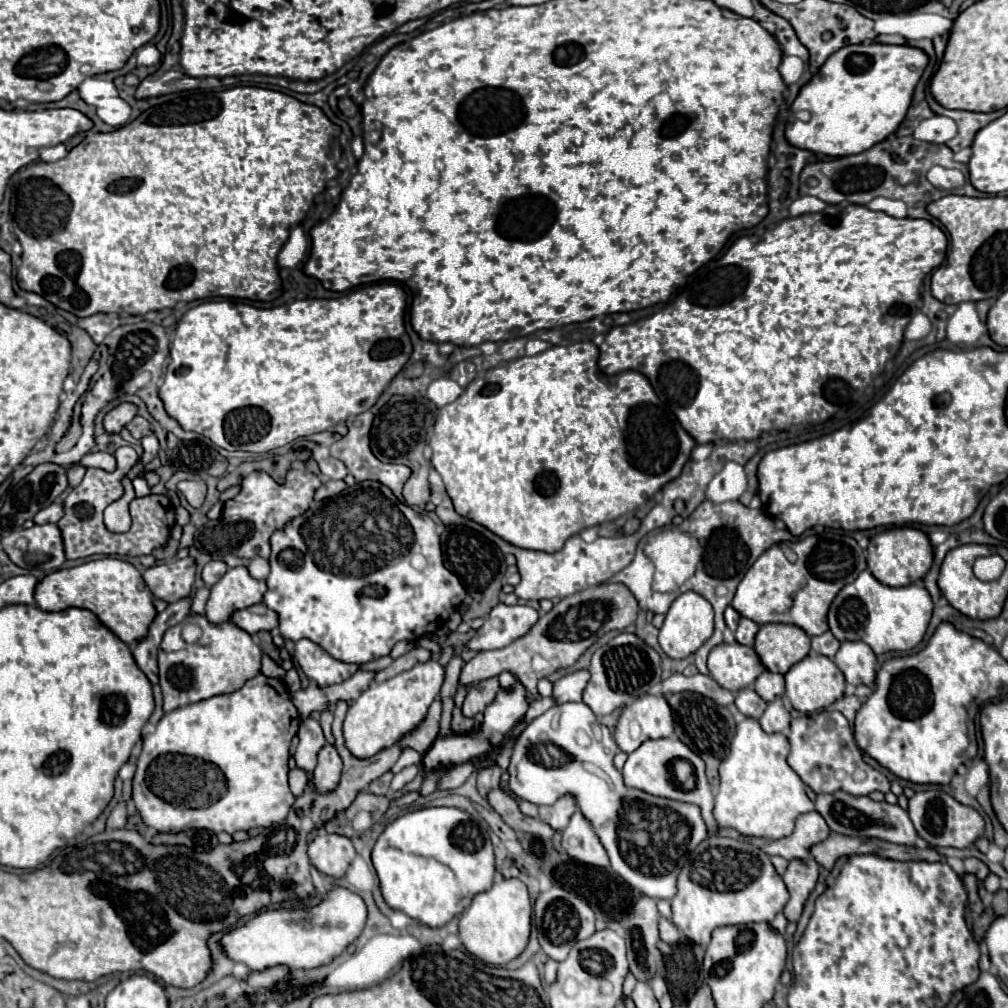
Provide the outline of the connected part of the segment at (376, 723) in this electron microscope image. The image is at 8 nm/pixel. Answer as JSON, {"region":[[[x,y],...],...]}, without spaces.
{"region":[[[430,660],[364,690],[358,700],[350,702],[350,708],[346,712],[344,746],[360,760],[372,758],[374,754],[396,746],[406,734],[414,732],[426,720],[428,708],[438,698],[442,684],[444,668],[438,662]]]}

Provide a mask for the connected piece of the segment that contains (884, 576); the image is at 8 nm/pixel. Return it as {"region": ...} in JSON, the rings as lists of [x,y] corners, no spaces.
{"region":[[[894,528],[876,534],[868,544],[868,570],[886,586],[910,586],[922,580],[932,566],[932,546],[928,536],[916,528]]]}

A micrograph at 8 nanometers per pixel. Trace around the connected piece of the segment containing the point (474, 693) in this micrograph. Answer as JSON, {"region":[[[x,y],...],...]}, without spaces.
{"region":[[[488,678],[488,680],[482,680],[482,682],[472,684],[468,688],[466,700],[462,704],[462,714],[466,718],[472,718],[478,712],[484,712],[484,708],[494,700],[494,696],[496,696],[498,690],[500,690],[498,678]]]}

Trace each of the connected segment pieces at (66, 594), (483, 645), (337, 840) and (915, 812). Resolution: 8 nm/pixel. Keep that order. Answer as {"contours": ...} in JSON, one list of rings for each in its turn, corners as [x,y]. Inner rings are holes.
{"contours":[[[[102,558],[68,570],[56,570],[38,582],[34,598],[38,608],[44,612],[62,612],[68,608],[84,608],[94,612],[100,622],[126,644],[144,640],[158,614],[154,608],[154,596],[144,584],[142,574],[130,562],[118,558]]],[[[498,604],[490,610],[490,614],[484,618],[482,628],[476,630],[466,646],[474,652],[504,648],[516,638],[524,636],[538,622],[538,618],[540,612],[532,606]]],[[[320,834],[312,844],[308,844],[308,856],[322,874],[342,878],[356,858],[356,850],[346,836]]],[[[924,790],[916,792],[908,802],[908,814],[910,820],[924,840],[930,842],[930,846],[952,846],[952,848],[966,848],[974,844],[984,834],[984,820],[982,816],[972,808],[964,806],[958,800],[954,800],[950,794],[942,790]]]]}

